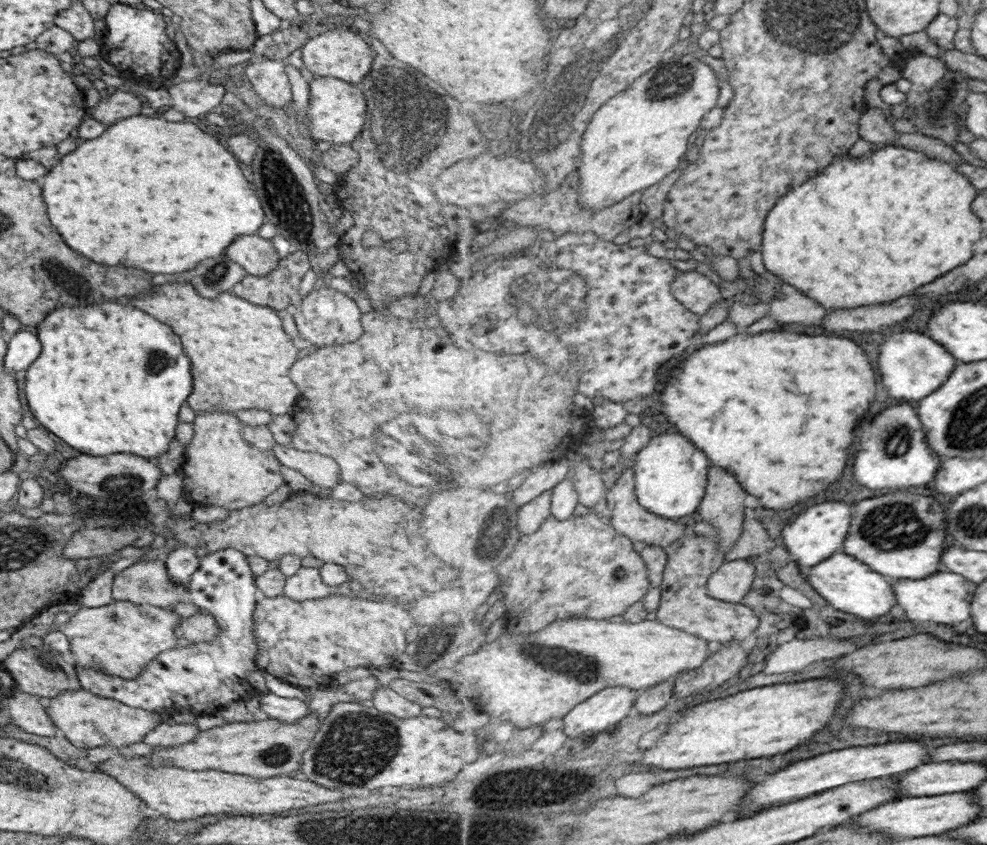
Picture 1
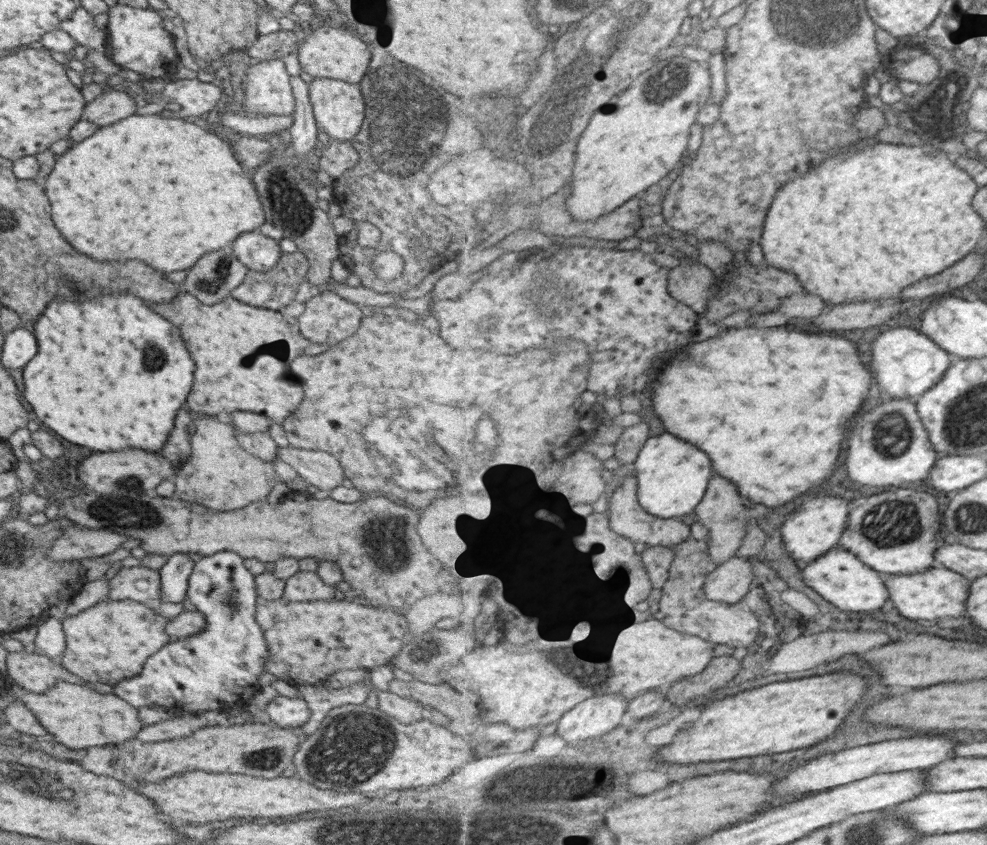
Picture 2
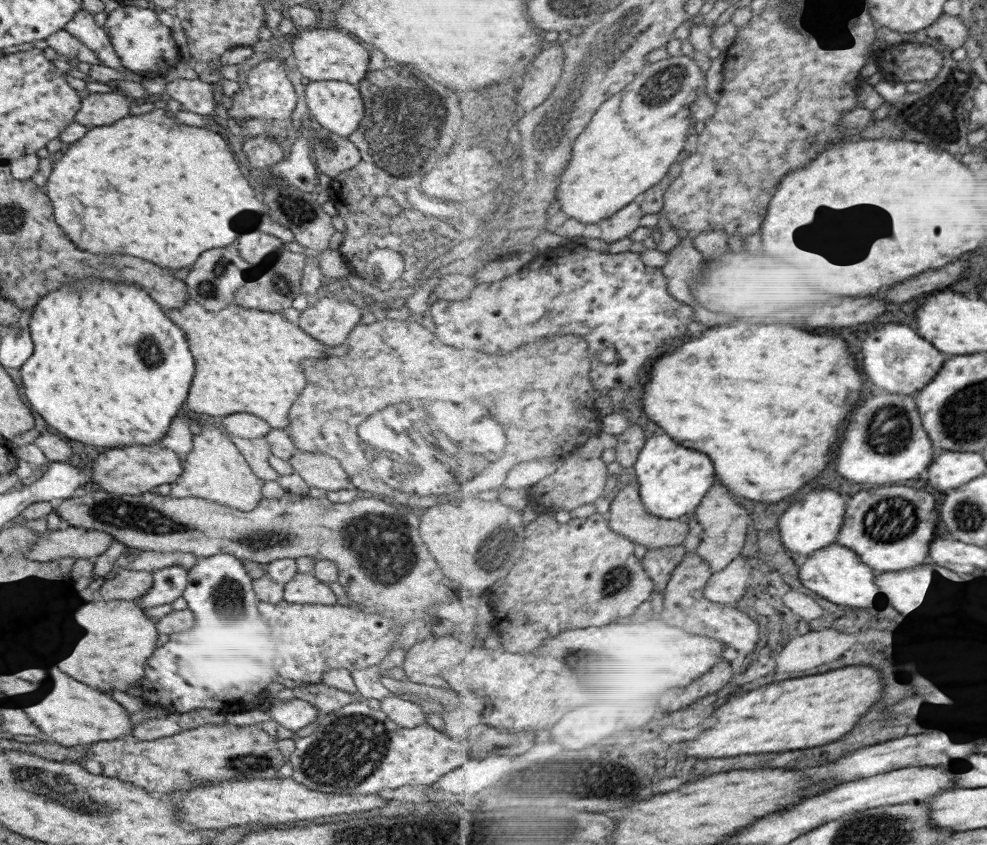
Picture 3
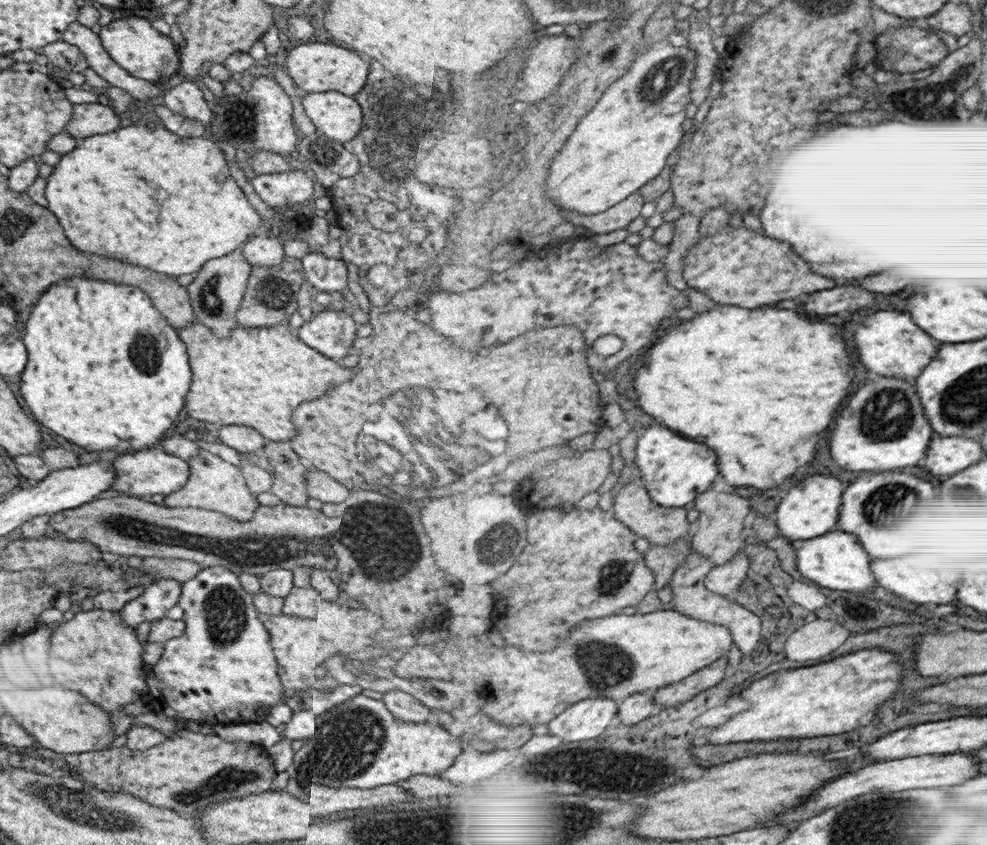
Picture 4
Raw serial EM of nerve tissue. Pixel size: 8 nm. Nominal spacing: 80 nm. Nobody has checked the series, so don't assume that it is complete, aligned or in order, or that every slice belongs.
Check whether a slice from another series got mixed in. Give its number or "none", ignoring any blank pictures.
none

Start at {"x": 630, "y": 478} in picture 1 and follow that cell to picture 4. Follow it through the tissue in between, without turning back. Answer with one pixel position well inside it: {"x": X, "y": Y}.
{"x": 659, "y": 525}

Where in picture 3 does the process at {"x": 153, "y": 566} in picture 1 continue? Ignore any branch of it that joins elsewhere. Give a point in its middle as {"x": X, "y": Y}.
{"x": 127, "y": 585}

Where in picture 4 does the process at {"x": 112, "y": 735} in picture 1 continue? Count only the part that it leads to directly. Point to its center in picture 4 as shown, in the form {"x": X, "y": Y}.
{"x": 61, "y": 720}

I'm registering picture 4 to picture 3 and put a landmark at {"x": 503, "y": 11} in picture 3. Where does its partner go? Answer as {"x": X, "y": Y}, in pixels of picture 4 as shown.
{"x": 504, "y": 1}

